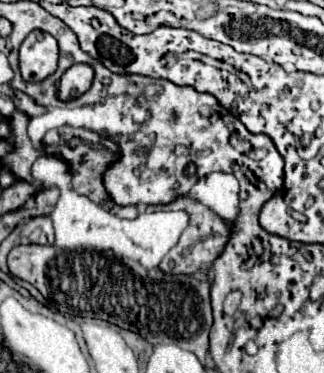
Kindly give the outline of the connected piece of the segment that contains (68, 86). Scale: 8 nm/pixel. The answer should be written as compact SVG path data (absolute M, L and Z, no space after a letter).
M76 64L76 66L68 68L60 78L58 98L68 102L68 100L82 96L90 88L92 78L94 78L94 70L88 64Z

